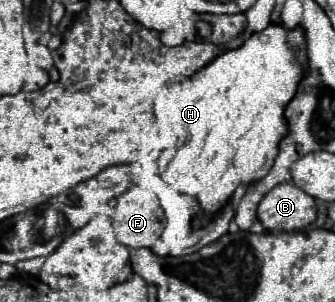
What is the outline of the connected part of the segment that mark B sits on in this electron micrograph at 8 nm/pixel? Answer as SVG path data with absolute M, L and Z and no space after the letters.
M280 183L262 197L258 219L266 229L303 230L316 221L316 199L294 183Z

